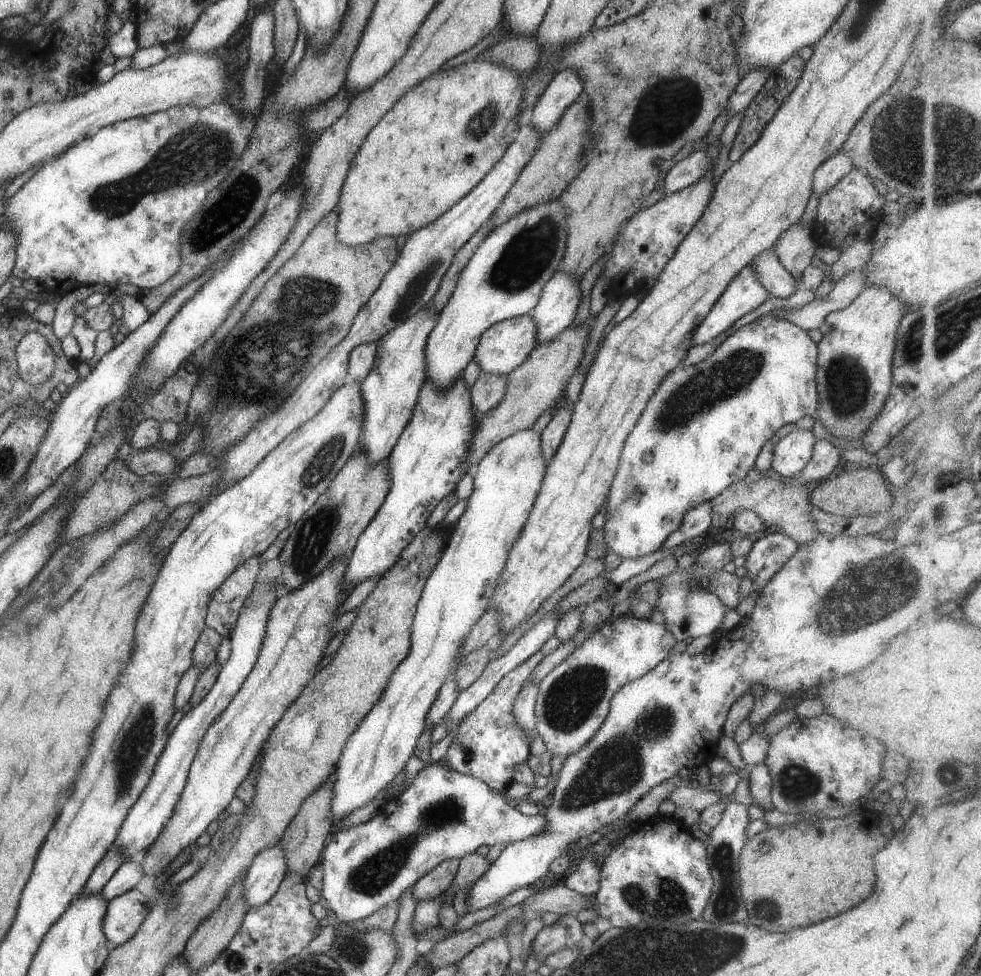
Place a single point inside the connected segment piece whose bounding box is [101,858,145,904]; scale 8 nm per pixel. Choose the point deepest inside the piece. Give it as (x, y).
(129, 873)

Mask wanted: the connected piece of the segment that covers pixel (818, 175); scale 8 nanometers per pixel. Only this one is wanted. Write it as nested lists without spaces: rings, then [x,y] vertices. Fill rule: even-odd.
[[[840,149],[818,166],[813,176],[812,190],[820,198],[823,192],[832,188],[846,173],[854,168],[852,159]]]

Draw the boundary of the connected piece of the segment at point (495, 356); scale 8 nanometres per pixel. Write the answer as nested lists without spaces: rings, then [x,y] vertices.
[[[530,315],[509,318],[489,326],[480,337],[474,358],[482,373],[508,375],[520,366],[537,344],[537,326]]]

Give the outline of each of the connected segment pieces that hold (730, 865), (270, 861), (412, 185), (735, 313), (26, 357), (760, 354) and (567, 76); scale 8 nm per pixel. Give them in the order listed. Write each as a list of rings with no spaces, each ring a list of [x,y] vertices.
[[[722,804],[725,806],[722,819],[705,841],[707,861],[713,878],[713,889],[703,910],[702,918],[717,925],[740,922],[748,918],[748,911],[745,909],[745,902],[742,902],[743,898],[740,894],[738,866],[741,850],[748,840],[745,832],[751,821],[748,813],[749,808],[742,804]]]
[[[280,842],[262,849],[247,868],[243,880],[243,897],[249,910],[262,906],[276,894],[287,873],[287,860]]]
[[[472,60],[457,65],[451,70],[440,72],[439,70],[425,78],[420,84],[413,86],[392,108],[384,114],[380,122],[368,133],[361,144],[358,154],[353,158],[350,170],[346,175],[341,193],[339,194],[339,221],[337,224],[337,239],[345,245],[356,247],[369,243],[378,237],[396,237],[400,240],[407,238],[409,234],[420,230],[434,222],[447,210],[450,210],[465,194],[468,194],[489,172],[492,167],[502,158],[508,145],[515,139],[520,116],[519,106],[523,97],[522,75],[515,70],[508,69],[502,65],[490,61]]]
[[[750,263],[728,283],[706,318],[696,327],[691,344],[703,345],[728,330],[736,320],[758,308],[769,298],[769,292],[758,280]]]
[[[32,331],[19,342],[19,375],[24,381],[32,385],[42,384],[53,375],[56,357],[46,336]]]
[[[774,309],[726,337],[716,347],[716,350],[713,350],[712,354],[708,355],[708,358],[687,367],[678,366],[665,377],[652,395],[652,398],[648,401],[644,412],[640,415],[636,426],[628,435],[628,438],[626,438],[626,442],[621,450],[618,470],[612,481],[612,486],[604,506],[608,516],[603,527],[605,530],[607,554],[616,553],[618,557],[622,557],[624,560],[637,559],[656,551],[658,547],[662,546],[667,536],[681,525],[686,511],[694,508],[697,504],[709,501],[731,484],[742,481],[746,474],[748,474],[748,471],[755,466],[755,460],[760,449],[775,435],[777,430],[787,425],[794,425],[797,420],[804,418],[804,416],[815,416],[819,405],[816,378],[818,355],[819,348],[808,335],[808,331],[778,317],[777,310]]]
[[[572,67],[560,69],[547,84],[533,108],[531,125],[541,132],[541,138],[560,120],[563,110],[583,95],[581,74]]]

